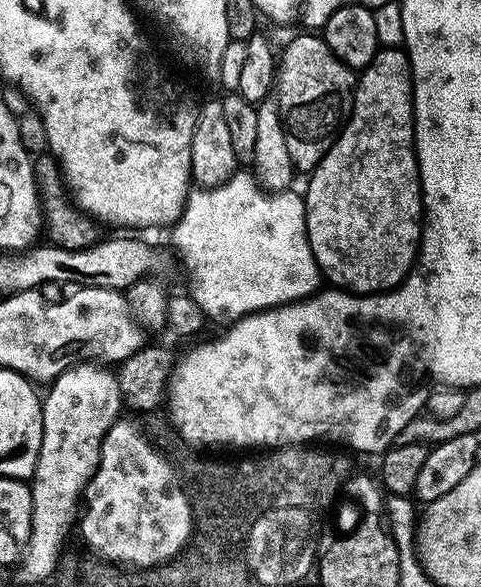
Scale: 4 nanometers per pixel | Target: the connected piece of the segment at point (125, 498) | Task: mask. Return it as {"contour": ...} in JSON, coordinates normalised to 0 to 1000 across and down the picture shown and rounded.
{"contour":[[[260,717],[237,719],[222,736],[202,801],[177,826],[173,848],[189,848],[206,862],[210,852],[198,852],[202,845],[235,842],[218,859],[231,862],[222,882],[235,882],[235,899],[243,899],[243,937],[272,937],[247,940],[254,966],[333,964],[337,957],[358,957],[393,928],[401,913],[401,864],[349,784],[301,748],[281,721]]]}

